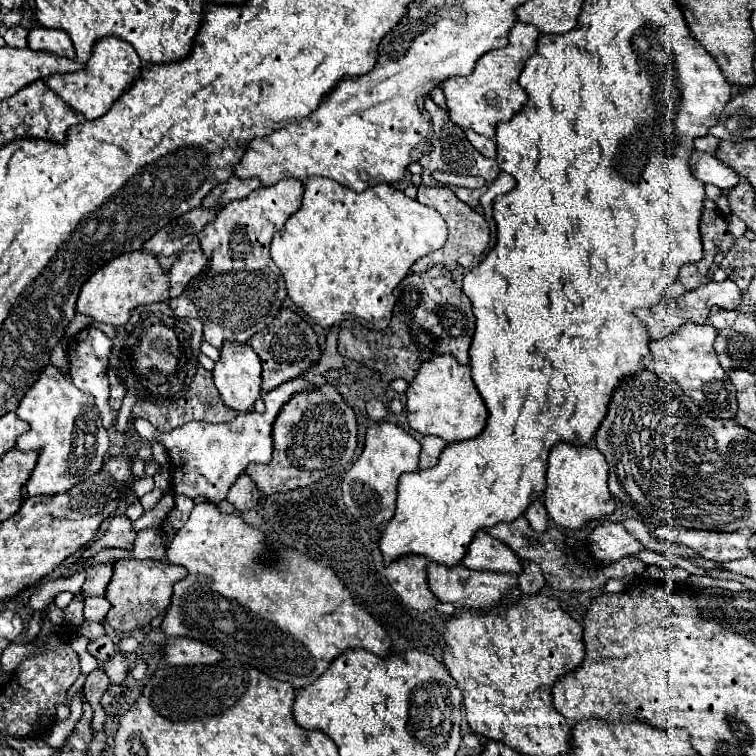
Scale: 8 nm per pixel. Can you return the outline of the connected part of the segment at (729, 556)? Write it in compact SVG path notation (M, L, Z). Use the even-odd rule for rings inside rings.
M662 526L654 534L656 538L666 542L684 544L696 550L700 556L716 562L730 562L730 560L752 556L752 552L748 550L748 538L752 536L752 532L748 528L736 532L706 532L706 530L692 530L692 528Z

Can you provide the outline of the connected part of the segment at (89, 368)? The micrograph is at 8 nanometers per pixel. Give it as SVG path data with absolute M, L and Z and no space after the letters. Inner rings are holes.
M84 328L80 330L70 342L68 342L68 360L70 360L70 378L76 384L76 388L80 388L82 392L88 392L94 396L94 404L100 412L102 424L104 428L112 428L116 424L118 418L118 410L114 410L108 402L110 398L110 388L108 388L108 376L106 376L106 368L108 368L108 358L110 358L110 350L112 350L112 340L96 328Z

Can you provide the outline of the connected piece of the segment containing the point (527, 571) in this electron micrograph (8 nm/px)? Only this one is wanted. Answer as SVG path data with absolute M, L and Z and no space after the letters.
M522 560L522 572L518 576L518 584L522 592L538 592L546 580L538 568L538 564L530 562L530 560Z

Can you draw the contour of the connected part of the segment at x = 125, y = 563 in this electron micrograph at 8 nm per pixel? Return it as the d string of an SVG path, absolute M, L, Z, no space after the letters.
M118 560L114 562L114 574L106 588L106 600L112 604L106 622L118 630L118 632L132 632L136 628L142 628L150 624L152 618L162 614L172 596L172 586L186 576L186 570L182 566L174 566L170 562L158 562L158 560Z

